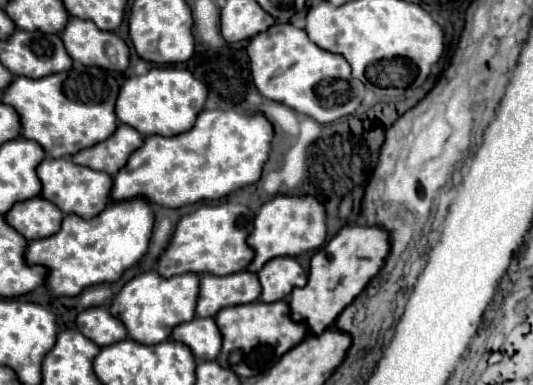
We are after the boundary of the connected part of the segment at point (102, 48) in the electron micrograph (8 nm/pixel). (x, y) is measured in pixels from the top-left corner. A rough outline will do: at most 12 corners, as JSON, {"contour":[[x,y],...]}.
{"contour":[[69,18],[61,40],[73,60],[125,70],[127,44]]}

